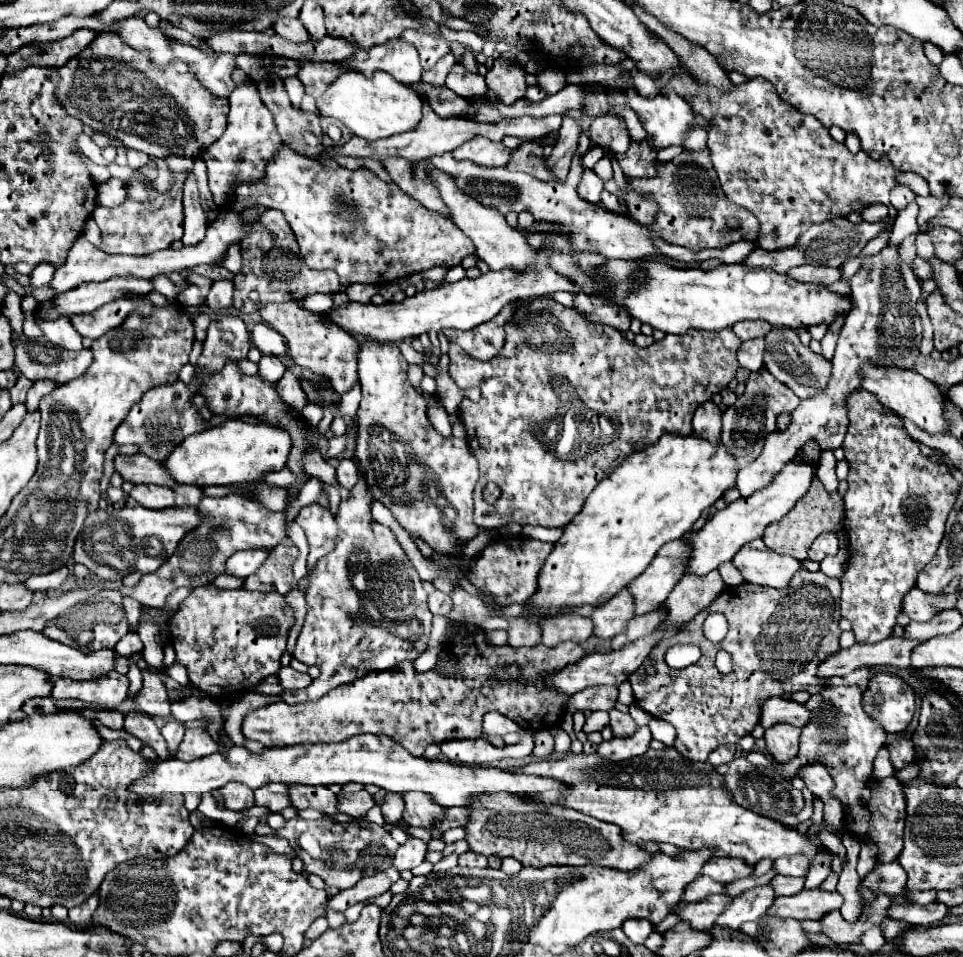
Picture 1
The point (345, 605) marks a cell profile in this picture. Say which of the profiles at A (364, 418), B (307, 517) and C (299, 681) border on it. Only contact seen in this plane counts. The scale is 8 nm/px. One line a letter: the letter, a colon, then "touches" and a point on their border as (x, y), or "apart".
A: touches (367, 488)
B: touches (334, 543)
C: touches (298, 688)

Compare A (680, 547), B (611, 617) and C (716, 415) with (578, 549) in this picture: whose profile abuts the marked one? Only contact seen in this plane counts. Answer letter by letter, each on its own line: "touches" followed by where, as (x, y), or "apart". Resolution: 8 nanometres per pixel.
A: touches (652, 559)
B: touches (611, 596)
C: touches (706, 440)

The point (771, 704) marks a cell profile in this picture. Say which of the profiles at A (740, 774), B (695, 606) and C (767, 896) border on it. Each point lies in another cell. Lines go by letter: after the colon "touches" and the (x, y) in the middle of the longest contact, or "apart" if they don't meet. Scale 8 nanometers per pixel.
A: apart
B: apart
C: apart

